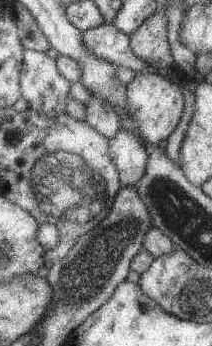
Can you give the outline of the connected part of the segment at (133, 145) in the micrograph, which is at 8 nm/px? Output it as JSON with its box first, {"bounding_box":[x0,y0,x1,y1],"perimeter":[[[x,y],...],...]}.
{"bounding_box":[108,127,146,187],"perimeter":[[[122,127],[108,139],[108,158],[118,171],[121,187],[135,187],[144,174],[146,151],[143,142]]]}

